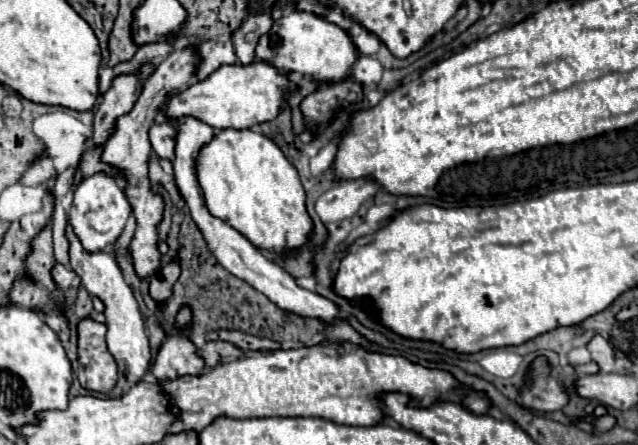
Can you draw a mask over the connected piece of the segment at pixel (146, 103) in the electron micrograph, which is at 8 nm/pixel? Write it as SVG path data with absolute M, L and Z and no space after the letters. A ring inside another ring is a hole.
M188 44L184 48L176 48L154 72L152 76L144 82L142 94L136 100L134 108L126 114L120 116L114 124L114 132L110 136L110 140L102 146L102 162L114 166L116 170L122 172L122 176L126 178L126 198L132 204L132 214L136 218L136 230L134 236L128 244L130 256L134 260L134 270L140 278L150 278L158 268L160 268L160 250L158 250L158 224L162 222L162 214L164 214L164 200L160 194L152 192L150 188L150 180L148 180L148 154L152 152L150 140L148 140L148 130L154 124L154 118L160 110L160 106L164 104L164 100L168 98L168 94L174 94L190 84L196 82L196 70L200 64L200 56L198 56L198 46L196 44Z

